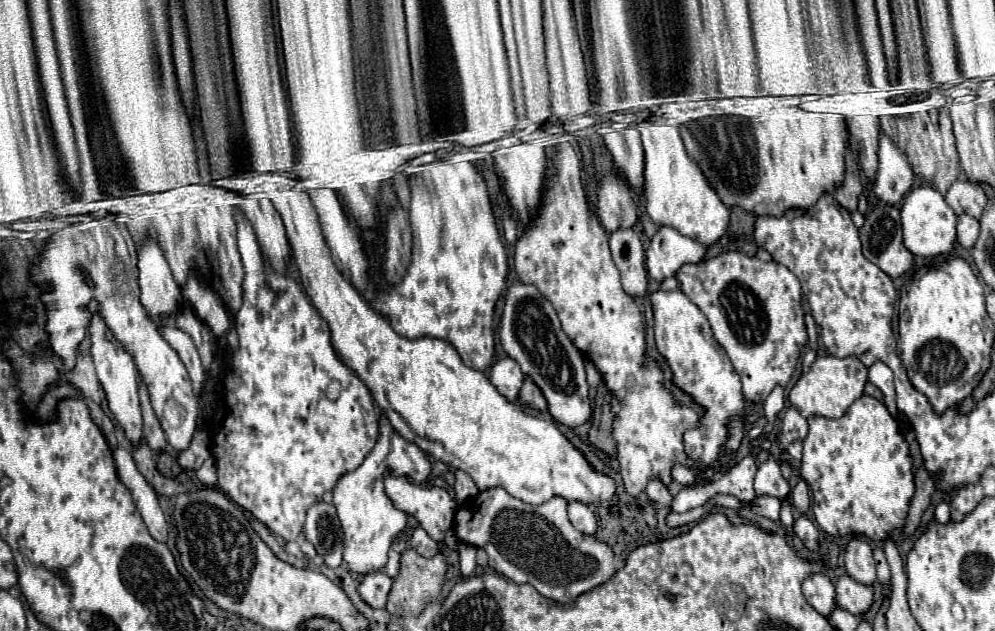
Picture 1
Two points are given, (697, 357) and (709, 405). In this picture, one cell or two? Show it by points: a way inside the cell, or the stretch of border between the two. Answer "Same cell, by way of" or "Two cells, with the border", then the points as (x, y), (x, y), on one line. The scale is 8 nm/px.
Same cell, by way of (707, 380), (703, 396)

